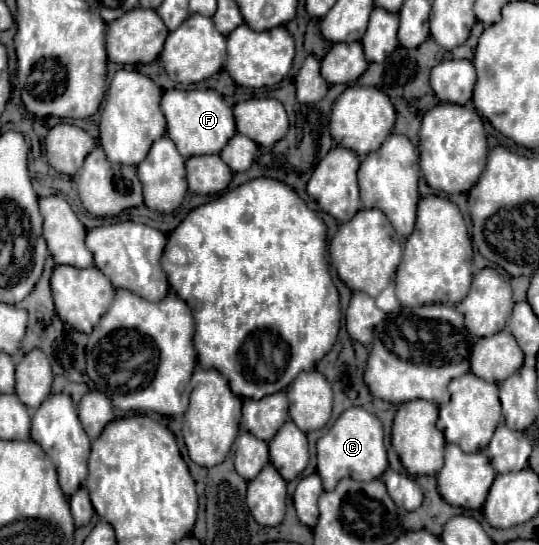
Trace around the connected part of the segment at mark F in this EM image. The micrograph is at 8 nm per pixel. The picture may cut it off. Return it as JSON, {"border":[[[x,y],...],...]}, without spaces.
{"border":[[[167,90],[161,98],[161,110],[167,118],[167,136],[185,158],[197,154],[219,154],[227,140],[235,136],[233,110],[215,90]]]}

